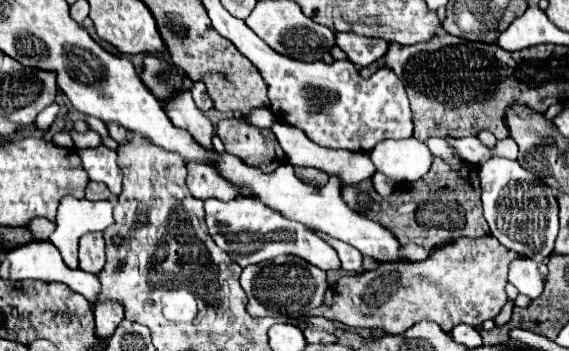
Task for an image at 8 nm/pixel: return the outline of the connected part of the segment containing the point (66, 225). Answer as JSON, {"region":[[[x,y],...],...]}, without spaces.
{"region":[[[67,196],[57,210],[57,228],[51,234],[51,242],[59,248],[63,262],[69,268],[79,268],[77,248],[79,238],[89,232],[103,232],[113,224],[113,202],[89,202]]]}

